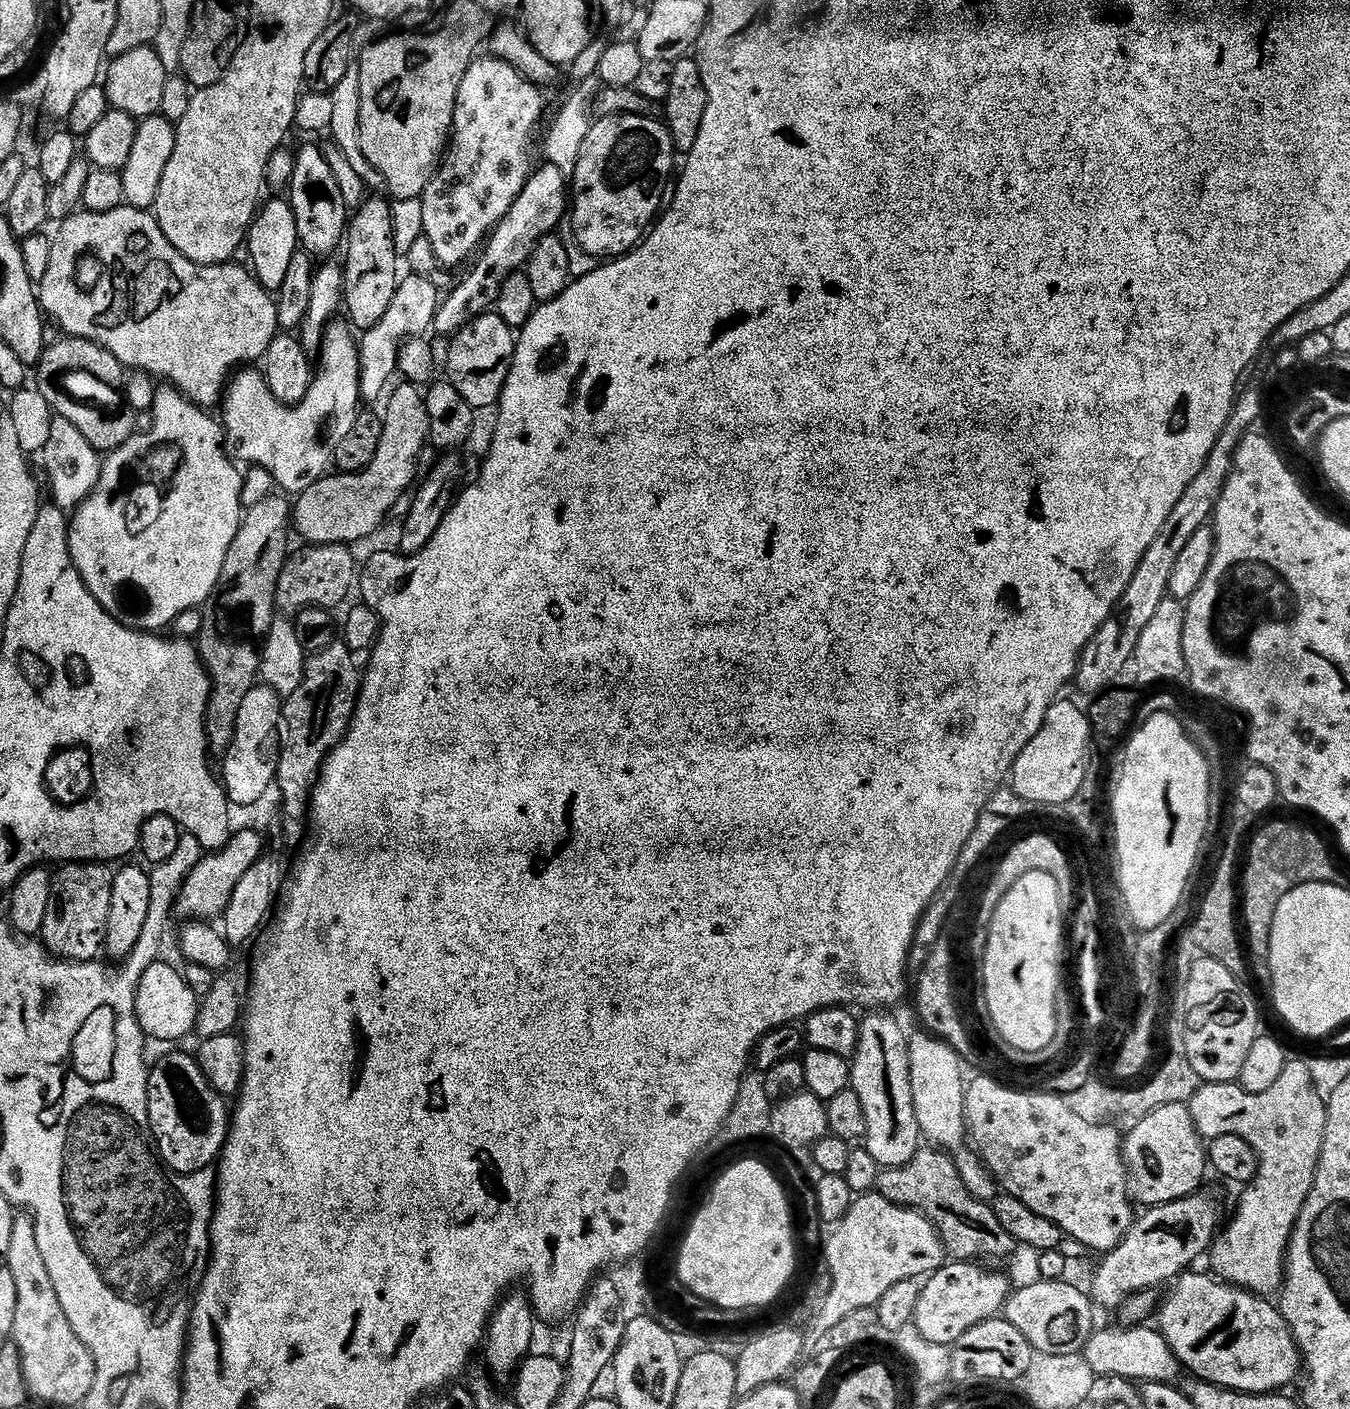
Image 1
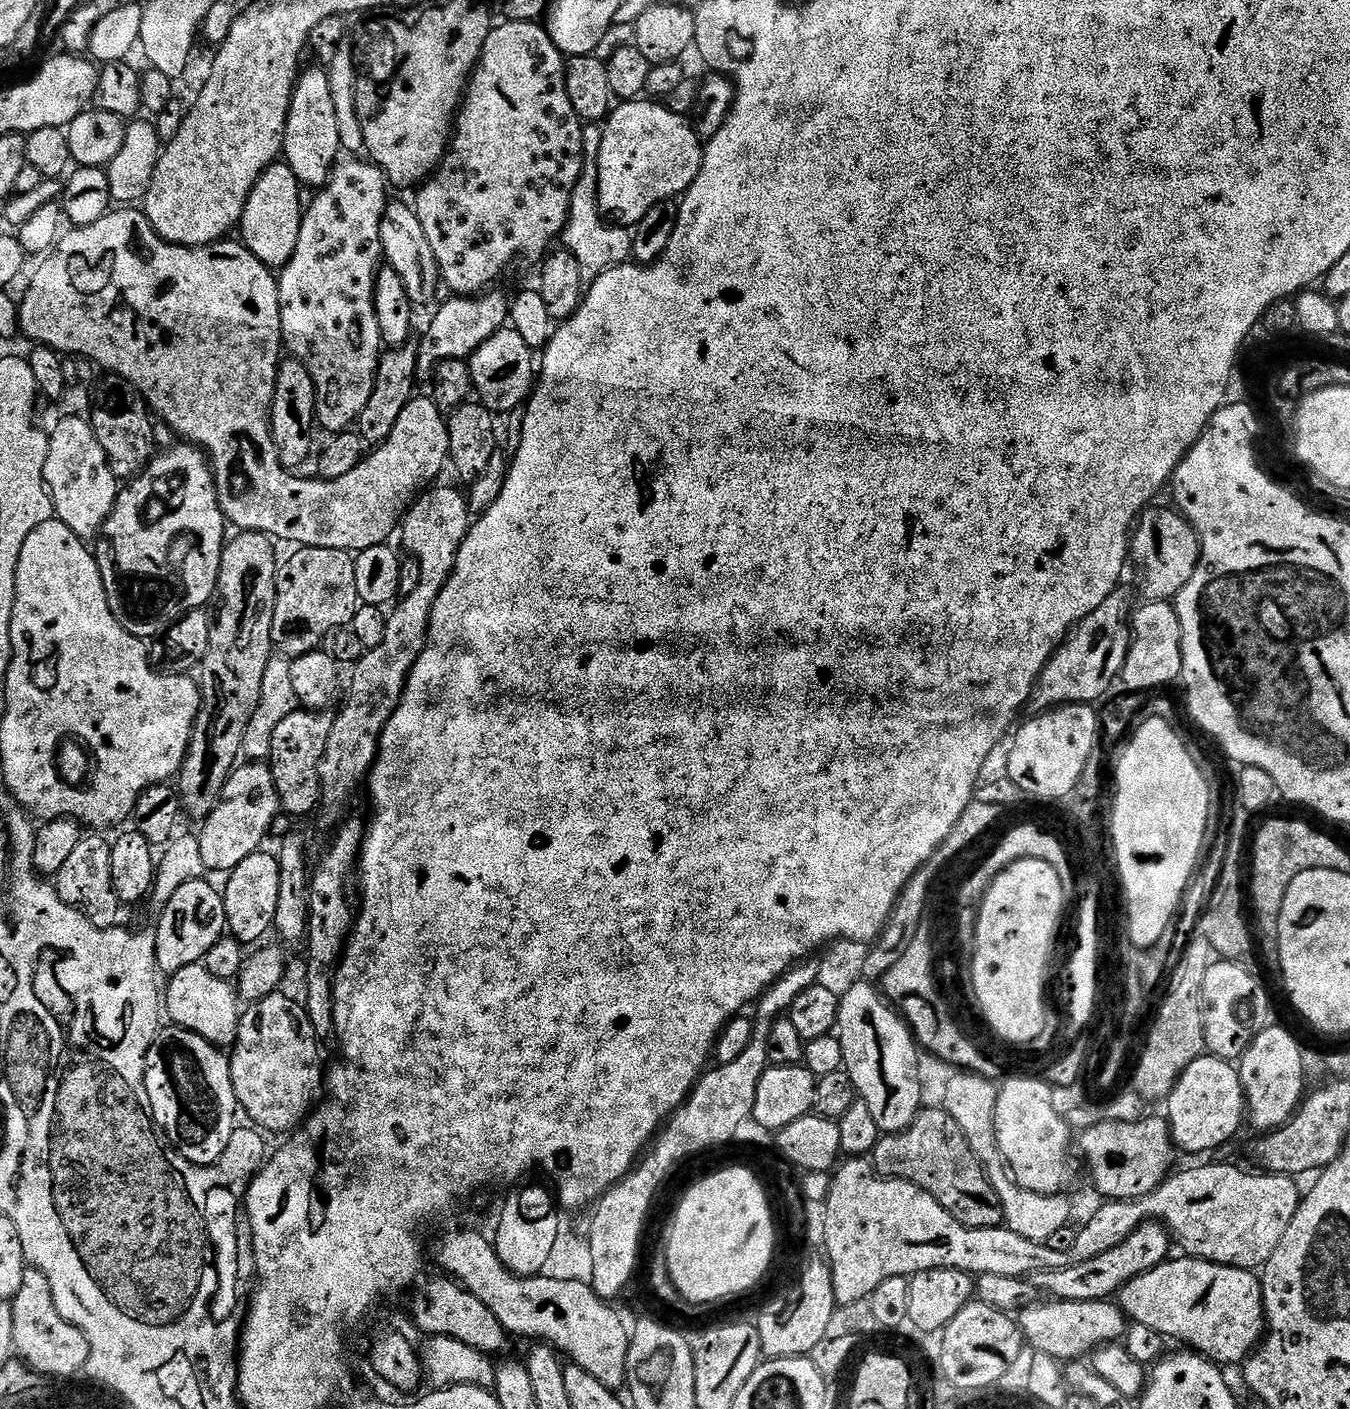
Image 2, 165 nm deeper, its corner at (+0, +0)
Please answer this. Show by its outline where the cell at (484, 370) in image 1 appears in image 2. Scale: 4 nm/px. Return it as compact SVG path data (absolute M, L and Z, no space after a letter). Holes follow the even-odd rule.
M505 326L486 338L486 342L478 346L467 363L475 395L481 396L477 397L493 414L512 412L516 407L519 409L531 397L534 387L534 349L526 344L525 339L513 327Z

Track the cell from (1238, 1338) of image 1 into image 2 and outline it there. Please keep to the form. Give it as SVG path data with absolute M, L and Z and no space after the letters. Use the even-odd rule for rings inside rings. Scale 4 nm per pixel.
M1169 1258L1154 1270L1134 1278L1125 1284L1118 1293L1118 1305L1127 1319L1133 1324L1150 1326L1166 1338L1172 1336L1181 1340L1193 1352L1199 1352L1214 1364L1243 1365L1244 1361L1256 1351L1264 1339L1266 1321L1264 1318L1264 1285L1255 1271L1246 1268L1231 1268L1225 1264L1215 1264L1209 1260L1195 1258Z

